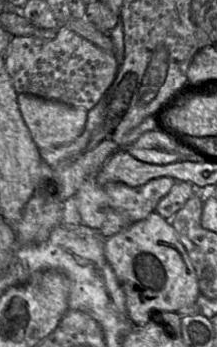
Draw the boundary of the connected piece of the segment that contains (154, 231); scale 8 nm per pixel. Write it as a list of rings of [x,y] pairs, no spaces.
[[[157,212],[150,213],[145,219],[105,239],[104,252],[125,293],[127,313],[136,327],[146,325],[160,312],[178,312],[184,307],[196,305],[200,292],[195,269],[170,220]]]

